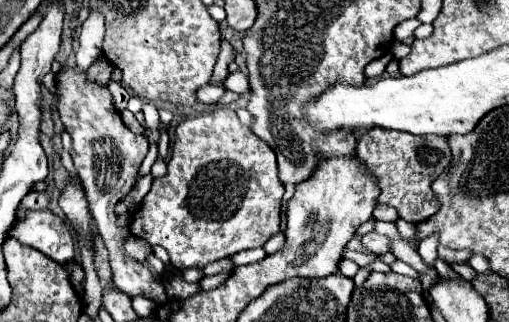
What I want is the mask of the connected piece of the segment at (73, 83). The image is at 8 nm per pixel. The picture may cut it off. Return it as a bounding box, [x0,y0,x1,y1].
[55,66,165,302]

